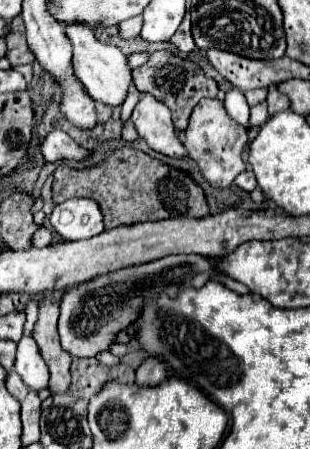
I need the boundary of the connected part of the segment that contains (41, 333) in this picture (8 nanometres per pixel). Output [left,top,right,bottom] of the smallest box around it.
[33,296,71,396]

